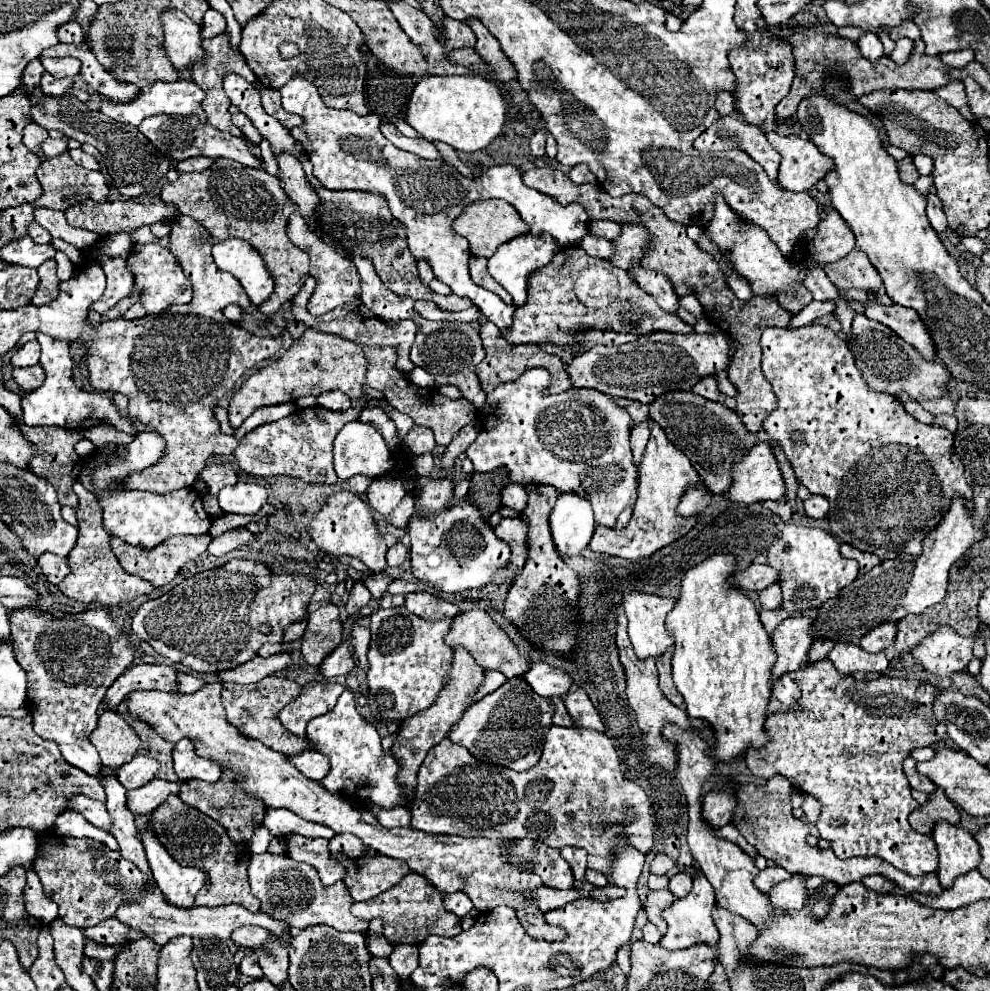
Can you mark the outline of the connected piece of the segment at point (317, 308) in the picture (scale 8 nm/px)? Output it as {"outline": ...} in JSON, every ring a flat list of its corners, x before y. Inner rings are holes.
{"outline":[[297,211,291,213,291,217,289,217,287,235,289,235,291,243,295,243,295,245,301,247,303,251,307,251,309,257,311,257,309,275,317,277,317,289,315,289,315,293,313,293,313,297,309,299,309,305,307,305,307,309,309,309,311,315,319,317,319,315,323,315,323,313,327,313,327,311,339,307,343,301,349,301,351,297,359,297,359,289,361,289,361,287,359,287,359,273,357,273,353,261,351,261,349,257,345,257,343,253,335,251,333,247,329,247,327,243,323,243,323,241,317,237,317,233,303,221,303,217,301,217]]}

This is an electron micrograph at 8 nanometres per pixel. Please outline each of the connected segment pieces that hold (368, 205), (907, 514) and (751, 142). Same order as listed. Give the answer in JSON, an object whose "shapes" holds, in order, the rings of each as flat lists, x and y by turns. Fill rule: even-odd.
{"shapes":[[[323,187,317,189,317,193,321,197,321,227,331,233,331,237,337,237,337,241,347,249,347,253,369,257,377,267,379,277,385,285,391,287,391,291,399,295,409,295,413,299,433,301,443,311,463,311,473,305,473,301,467,297,437,295,433,289,421,283,417,259,407,247,407,229,391,215,387,199,383,195,369,191,329,191]],[[811,323,799,329,767,327,761,335,763,375,777,395,779,407,763,421,763,429,777,441,801,485,811,493,829,499,829,527,841,541,859,551,875,553,877,557,895,559,899,555,919,555,921,539,927,529,939,523,951,501,951,493,959,491,971,499,971,487,963,475,963,463,953,451,953,433,945,427,925,425,909,415,903,403,887,393,869,391,861,371,855,367,853,353,847,341,837,337,829,327],[791,431,803,431,803,441,793,443]],[[739,111,721,117,695,141,695,147,699,151,725,151,735,145,747,151,767,171,769,179,779,185,779,163,775,163,779,161,779,153,771,147,767,137,755,125,743,121,743,115]]]}

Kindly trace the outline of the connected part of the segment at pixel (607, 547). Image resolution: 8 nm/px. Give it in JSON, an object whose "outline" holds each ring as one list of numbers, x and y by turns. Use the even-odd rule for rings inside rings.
{"outline":[[653,423,651,437,643,453,643,461,639,465,639,501,635,503,631,521,627,523,627,527,619,531,613,527,597,525,589,547,597,553,635,561,641,557,649,557,663,545,669,545,675,539,683,537,695,525,697,517,679,517,675,513,675,505,679,503,685,485,691,481,699,481,699,475,695,473,691,461,667,439,663,427]]}

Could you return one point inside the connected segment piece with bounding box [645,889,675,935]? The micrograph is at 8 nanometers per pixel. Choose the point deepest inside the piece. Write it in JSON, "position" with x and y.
{"position":[657,901]}

